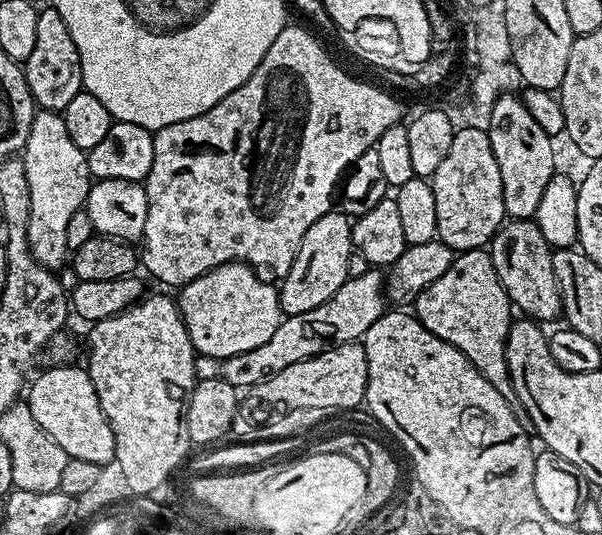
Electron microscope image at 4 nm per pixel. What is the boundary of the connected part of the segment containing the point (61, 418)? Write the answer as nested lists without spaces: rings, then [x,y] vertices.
[[[50,366],[47,372],[33,377],[28,388],[28,410],[36,422],[40,422],[43,433],[60,446],[71,460],[80,462],[96,462],[103,466],[114,460],[114,439],[112,426],[100,410],[100,398],[96,394],[96,386],[92,386],[92,378],[85,367]]]

